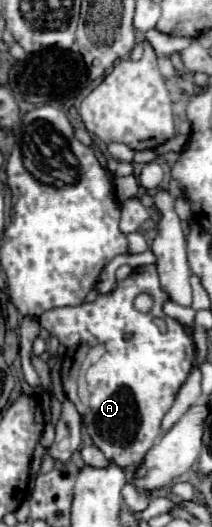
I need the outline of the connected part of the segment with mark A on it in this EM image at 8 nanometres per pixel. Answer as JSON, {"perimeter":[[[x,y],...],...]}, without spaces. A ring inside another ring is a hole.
{"perimeter":[[[148,266],[136,268],[126,280],[118,282],[114,292],[100,294],[94,302],[52,308],[40,316],[40,326],[66,346],[62,362],[66,398],[72,400],[82,414],[92,442],[120,468],[140,462],[152,448],[154,440],[160,436],[160,420],[174,404],[196,360],[192,336],[180,322],[162,312],[162,304],[168,300],[170,296],[160,286],[156,266]],[[138,294],[152,296],[154,306],[150,312],[136,310],[134,298]],[[154,318],[166,322],[166,334],[158,332],[152,324]],[[96,344],[104,344],[106,352],[98,362],[84,368],[86,354]]]}

